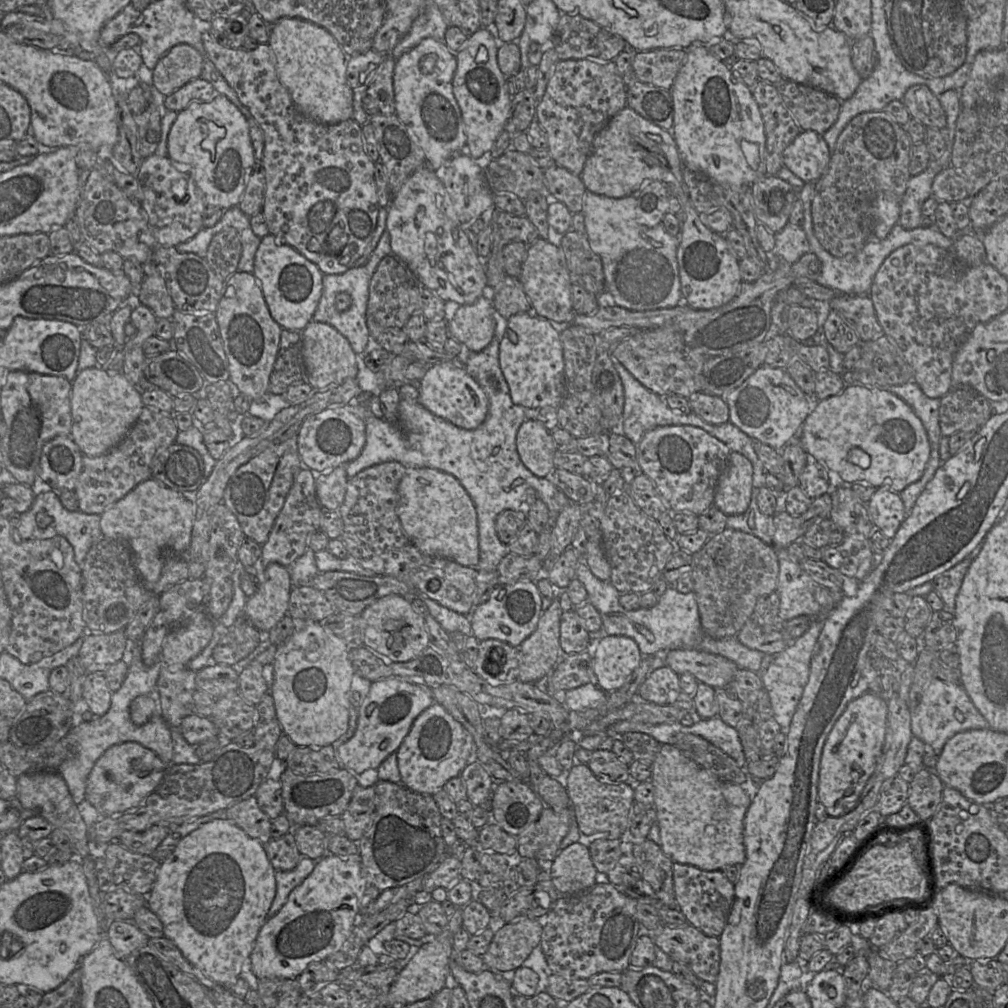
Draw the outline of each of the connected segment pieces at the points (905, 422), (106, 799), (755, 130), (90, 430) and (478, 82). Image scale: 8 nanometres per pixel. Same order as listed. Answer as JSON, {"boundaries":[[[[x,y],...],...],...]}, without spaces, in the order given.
{"boundaries":[[[[846,386],[839,394],[814,403],[812,412],[800,429],[800,443],[808,454],[829,470],[836,471],[846,483],[867,483],[876,488],[888,487],[900,493],[918,481],[924,473],[930,456],[927,432],[904,400],[872,386]]],[[[124,742],[111,746],[99,757],[89,774],[85,799],[94,806],[100,817],[134,810],[159,786],[168,766],[152,750],[137,742]]],[[[693,45],[686,50],[686,58],[674,80],[671,96],[674,110],[672,135],[684,168],[704,173],[729,188],[752,186],[767,175],[764,122],[751,89],[731,70],[730,61],[716,58],[707,45]]],[[[98,366],[84,369],[72,381],[70,436],[83,455],[101,456],[123,441],[143,407],[141,392],[123,372],[106,372]]],[[[481,27],[467,38],[456,53],[457,68],[453,77],[453,93],[459,105],[464,132],[465,152],[474,160],[490,152],[498,135],[505,129],[511,110],[512,96],[507,89],[507,78],[501,72],[497,41],[489,28]]]]}

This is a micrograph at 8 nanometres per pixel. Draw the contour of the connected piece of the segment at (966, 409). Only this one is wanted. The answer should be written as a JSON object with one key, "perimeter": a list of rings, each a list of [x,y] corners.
{"perimeter":[[[955,387],[940,398],[939,423],[942,436],[957,432],[977,432],[993,415],[993,402],[971,387]]]}

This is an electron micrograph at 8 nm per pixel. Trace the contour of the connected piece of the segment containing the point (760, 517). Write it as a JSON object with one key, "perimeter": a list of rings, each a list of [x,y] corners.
{"perimeter":[[[759,488],[752,491],[751,501],[747,510],[742,514],[729,515],[727,517],[727,528],[750,533],[760,538],[763,542],[773,545],[775,525],[773,516],[762,513],[757,504]]]}

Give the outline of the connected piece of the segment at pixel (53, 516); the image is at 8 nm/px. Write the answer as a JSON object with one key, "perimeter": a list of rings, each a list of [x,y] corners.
{"perimeter":[[[50,491],[36,495],[31,508],[20,514],[17,531],[20,541],[44,540],[54,536],[64,537],[72,546],[74,559],[81,567],[89,550],[104,538],[100,529],[100,516],[68,511],[62,505],[57,493]]]}

